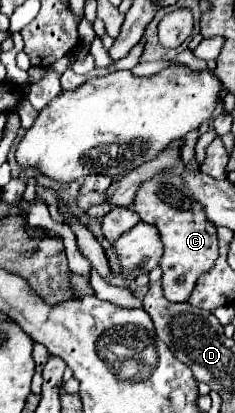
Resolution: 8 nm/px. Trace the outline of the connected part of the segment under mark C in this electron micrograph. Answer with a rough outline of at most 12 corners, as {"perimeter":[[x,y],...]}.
{"perimeter":[[179,172],[141,182],[133,212],[159,230],[169,302],[185,302],[219,256]]}

